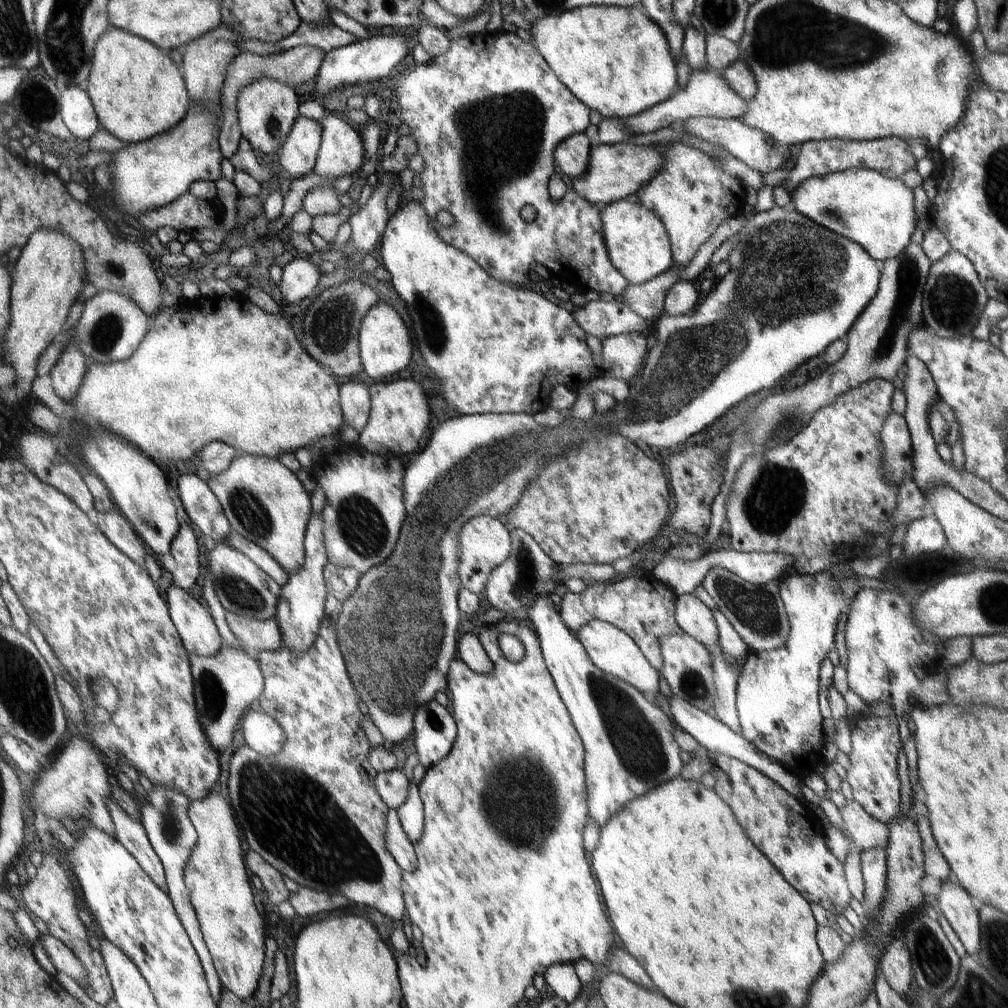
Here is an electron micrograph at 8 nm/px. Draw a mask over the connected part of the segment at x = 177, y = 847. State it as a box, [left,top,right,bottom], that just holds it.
[139,787,224,1006]

